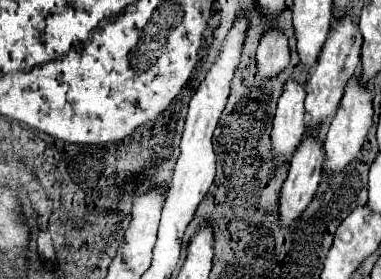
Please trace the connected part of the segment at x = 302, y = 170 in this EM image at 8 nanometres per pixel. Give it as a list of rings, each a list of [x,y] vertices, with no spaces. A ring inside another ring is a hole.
[[[307,131],[293,155],[289,175],[281,187],[279,195],[281,227],[291,227],[309,207],[321,181],[321,163],[323,163],[321,135],[317,133],[309,135]]]

